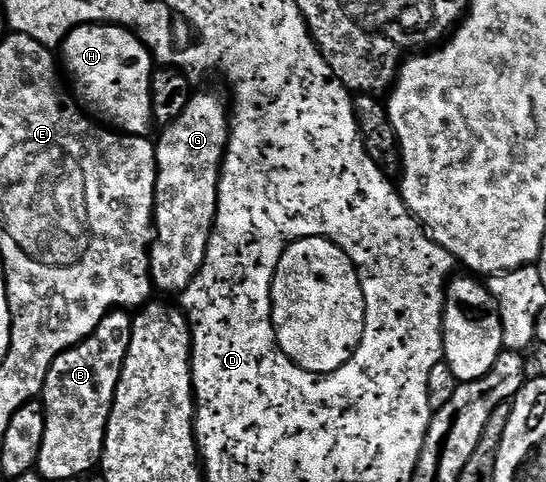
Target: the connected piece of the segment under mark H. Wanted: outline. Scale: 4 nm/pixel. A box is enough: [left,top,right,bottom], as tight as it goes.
[61,24,156,134]

